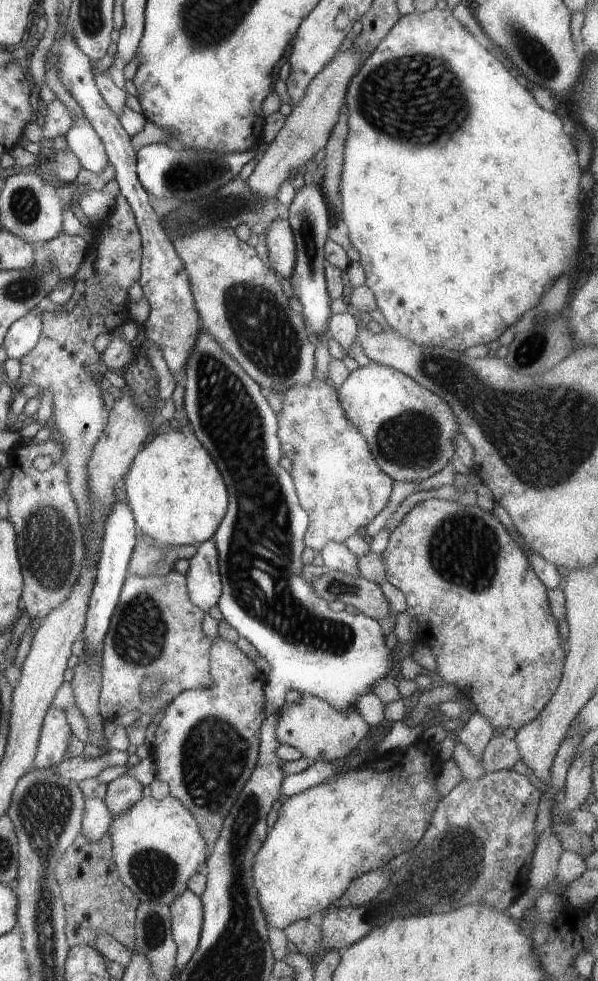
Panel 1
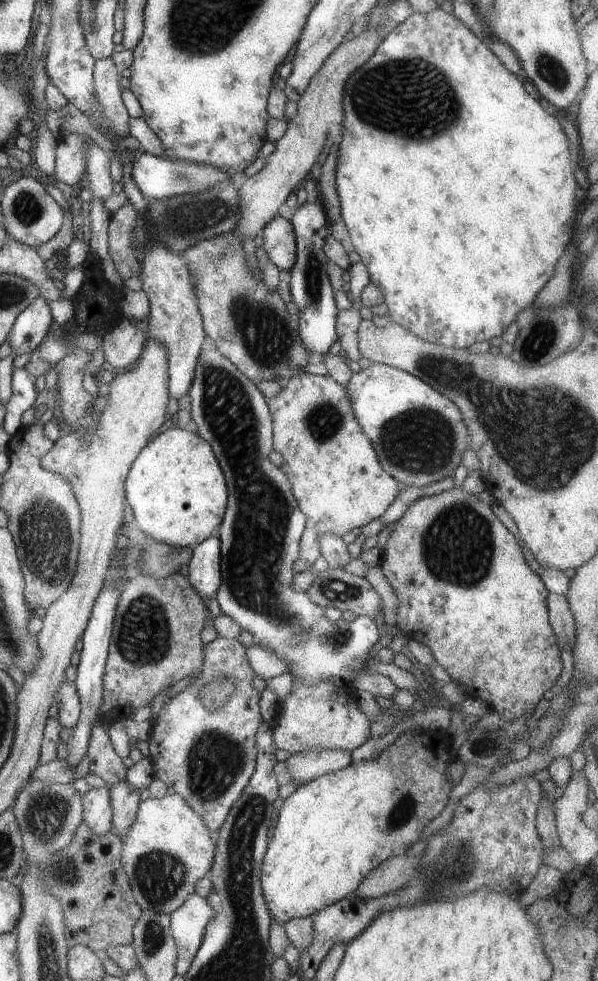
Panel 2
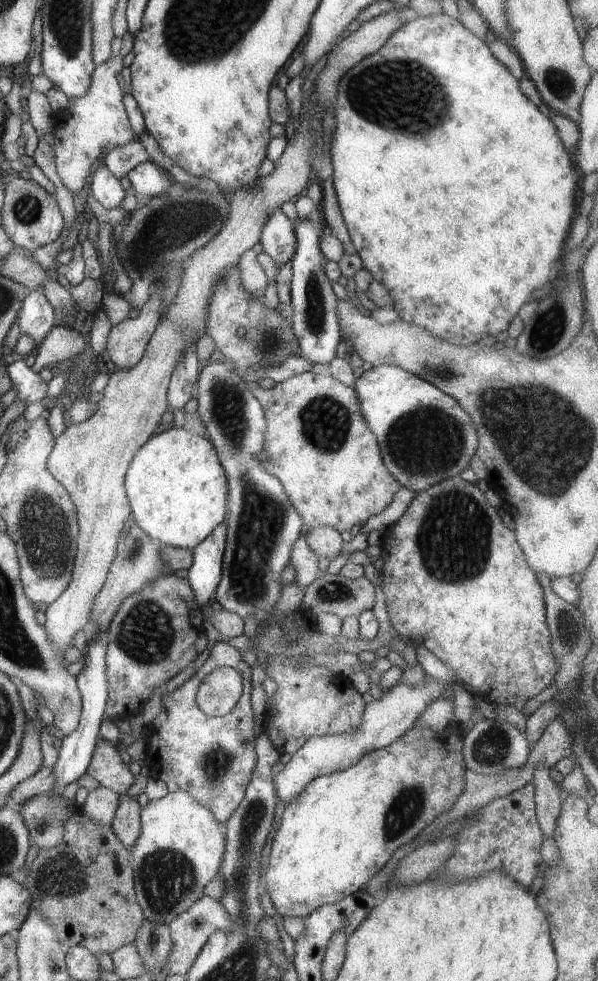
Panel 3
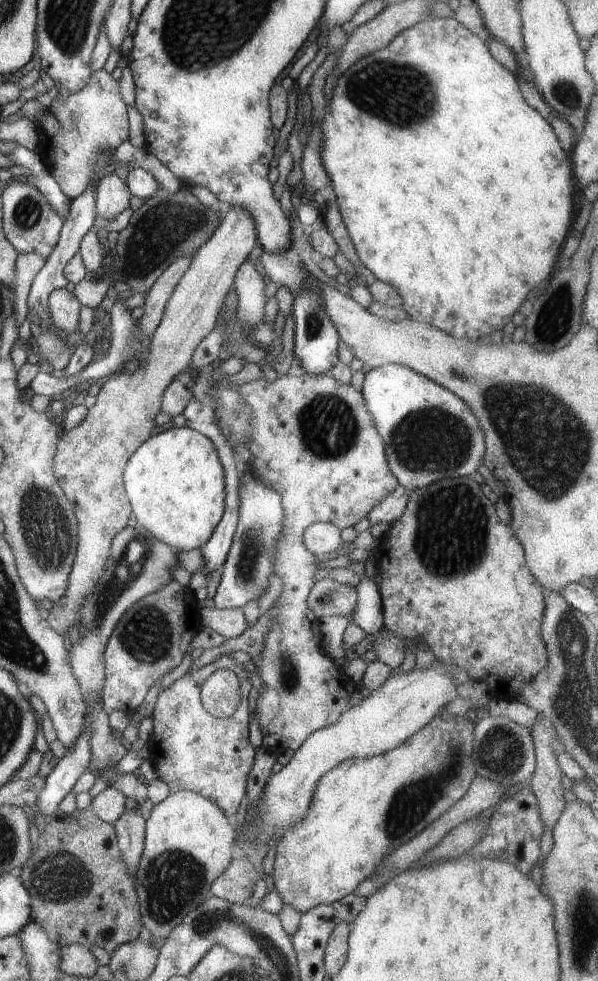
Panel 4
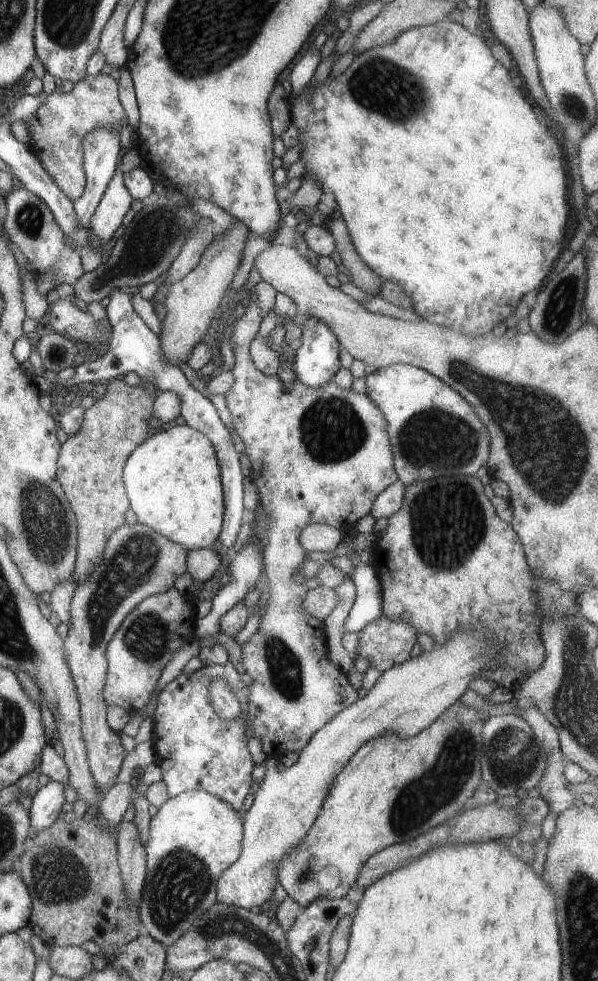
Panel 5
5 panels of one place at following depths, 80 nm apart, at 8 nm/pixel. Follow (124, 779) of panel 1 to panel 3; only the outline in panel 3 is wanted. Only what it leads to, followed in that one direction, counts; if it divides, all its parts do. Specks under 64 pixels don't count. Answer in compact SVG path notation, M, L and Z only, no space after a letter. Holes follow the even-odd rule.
M126 792L118 795L117 808L110 827L121 844L130 850L140 831L140 809L137 801Z

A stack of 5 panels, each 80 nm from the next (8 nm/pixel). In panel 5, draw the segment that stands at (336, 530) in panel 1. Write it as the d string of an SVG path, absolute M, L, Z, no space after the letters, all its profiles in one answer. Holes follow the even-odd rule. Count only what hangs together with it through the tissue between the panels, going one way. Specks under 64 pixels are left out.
M253 291L246 292L245 304L247 308L243 315L238 318L237 321L233 323L230 327L228 335L230 337L231 350L233 350L233 358L235 359L235 364L233 364L232 369L230 370L233 374L234 380L233 384L230 386L229 390L223 394L225 398L225 405L229 414L231 414L231 422L233 422L233 428L243 446L245 446L245 455L251 463L250 469L250 480L253 482L255 487L257 487L257 493L259 495L259 503L261 508L265 510L265 518L269 520L268 530L265 530L264 536L264 548L262 549L262 562L263 562L263 585L268 586L267 591L269 592L269 598L265 604L265 612L259 618L259 624L257 626L257 632L248 639L245 644L242 644L241 647L241 658L239 662L243 663L245 666L245 672L249 674L251 680L253 681L249 689L249 698L247 700L247 713L245 715L245 725L251 725L251 738L256 738L261 742L261 750L265 754L266 758L271 758L274 761L278 761L288 752L299 753L305 747L305 744L309 742L311 736L321 726L324 726L337 712L340 712L343 708L349 706L358 700L361 693L356 692L351 688L347 682L345 673L337 669L331 662L329 662L326 654L325 638L324 638L324 625L322 621L318 621L315 618L309 618L309 614L305 614L301 610L301 600L303 600L303 594L308 592L303 586L303 576L299 574L299 564L303 564L306 561L304 554L306 553L299 542L297 542L297 536L303 526L312 523L321 523L333 526L337 530L341 531L343 535L350 533L355 533L355 524L358 519L367 515L371 509L373 501L380 492L385 490L387 486L393 484L397 479L394 467L393 467L393 454L391 454L391 446L389 445L389 434L385 430L385 418L383 418L383 412L379 410L379 407L375 406L371 400L366 396L366 394L358 394L353 392L350 389L345 390L345 388L339 388L335 386L332 381L327 382L325 386L319 386L319 388L307 388L303 386L299 380L295 380L291 384L291 388L287 390L283 389L283 382L278 378L277 375L265 376L255 369L251 358L249 358L248 349L251 340L255 337L257 330L259 329L260 323L262 322L261 314L259 314L259 308L253 300Z

